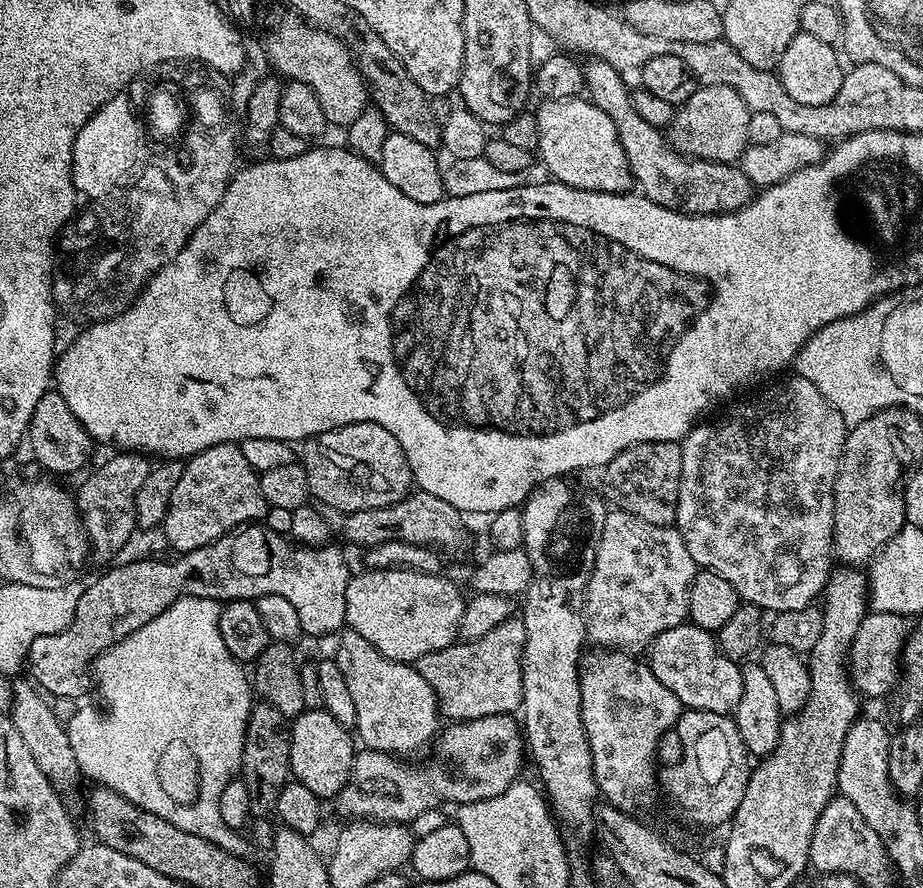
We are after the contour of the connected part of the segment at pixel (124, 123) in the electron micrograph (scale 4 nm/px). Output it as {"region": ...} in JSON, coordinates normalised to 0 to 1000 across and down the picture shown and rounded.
{"region":[[[130,108],[122,116],[114,116],[85,146],[78,166],[78,204],[83,217],[92,226],[112,225],[119,221],[126,209],[135,205],[143,185],[144,168],[150,157],[142,108]]]}

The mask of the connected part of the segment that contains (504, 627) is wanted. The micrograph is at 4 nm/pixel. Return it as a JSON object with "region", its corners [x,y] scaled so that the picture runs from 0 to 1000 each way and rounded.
{"region":[[[556,696],[545,698],[543,703],[535,705],[531,714],[522,714],[520,721],[505,721],[483,727],[479,732],[470,732],[470,736],[462,736],[450,744],[449,751],[457,759],[457,764],[462,764],[462,768],[466,768],[466,777],[470,777],[478,807],[497,813],[528,806],[548,806],[562,803],[566,797],[566,745],[569,727],[568,699]]]}

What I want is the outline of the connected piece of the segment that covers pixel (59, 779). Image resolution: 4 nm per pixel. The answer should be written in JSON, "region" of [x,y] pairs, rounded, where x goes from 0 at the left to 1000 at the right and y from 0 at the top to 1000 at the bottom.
{"region":[[[34,765],[12,767],[13,792],[11,805],[20,827],[24,827],[24,836],[28,836],[28,845],[37,849],[37,858],[50,872],[59,891],[73,894],[82,877],[88,877],[89,870],[80,854],[80,840],[76,840],[76,831],[70,812],[61,807],[55,792],[41,778],[40,771]]]}

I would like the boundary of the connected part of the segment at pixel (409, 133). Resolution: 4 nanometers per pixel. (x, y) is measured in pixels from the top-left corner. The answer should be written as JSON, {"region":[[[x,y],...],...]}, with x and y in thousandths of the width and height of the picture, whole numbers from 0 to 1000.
{"region":[[[395,35],[393,39],[387,43],[386,54],[384,50],[384,66],[394,93],[399,96],[402,116],[411,122],[424,148],[440,151],[440,155],[449,155],[449,160],[457,160],[457,164],[463,167],[476,168],[478,141],[468,132],[468,122],[464,118],[467,117],[466,109],[459,105],[457,97],[453,97],[453,92],[449,92],[449,88],[444,88],[444,83],[440,83],[436,70],[431,70],[414,43],[401,35]]]}

